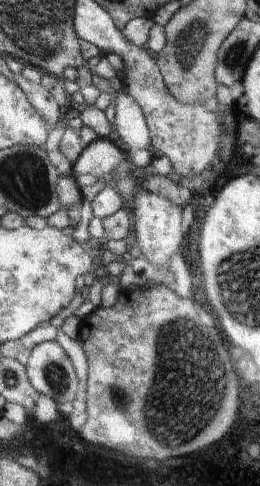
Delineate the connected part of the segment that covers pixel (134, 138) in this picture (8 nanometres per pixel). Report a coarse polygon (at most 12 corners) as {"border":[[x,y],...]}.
{"border":[[117,92],[116,127],[131,148],[146,150],[151,131],[140,104]]}

